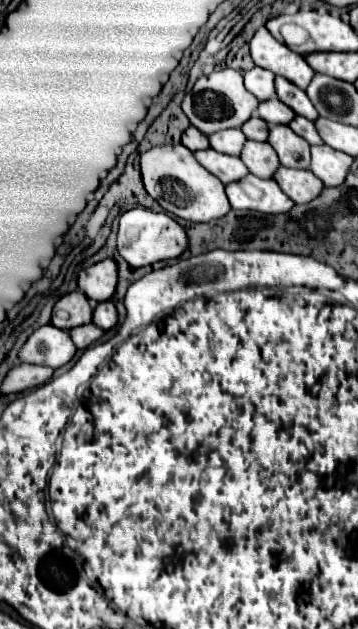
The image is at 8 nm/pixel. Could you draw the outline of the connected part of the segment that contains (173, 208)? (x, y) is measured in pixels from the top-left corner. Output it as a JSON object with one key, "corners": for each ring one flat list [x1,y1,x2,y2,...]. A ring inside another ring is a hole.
{"corners":[[159,144,159,146,153,146,151,150,143,152,141,154,141,178,143,178,143,186,145,186,147,194,155,202,159,202,167,212,171,212,183,220,211,222,211,220,223,218,231,210,229,200,225,196,225,186,211,172,207,172,205,168,201,168,201,164,195,162,193,152,187,150,183,144]]}

